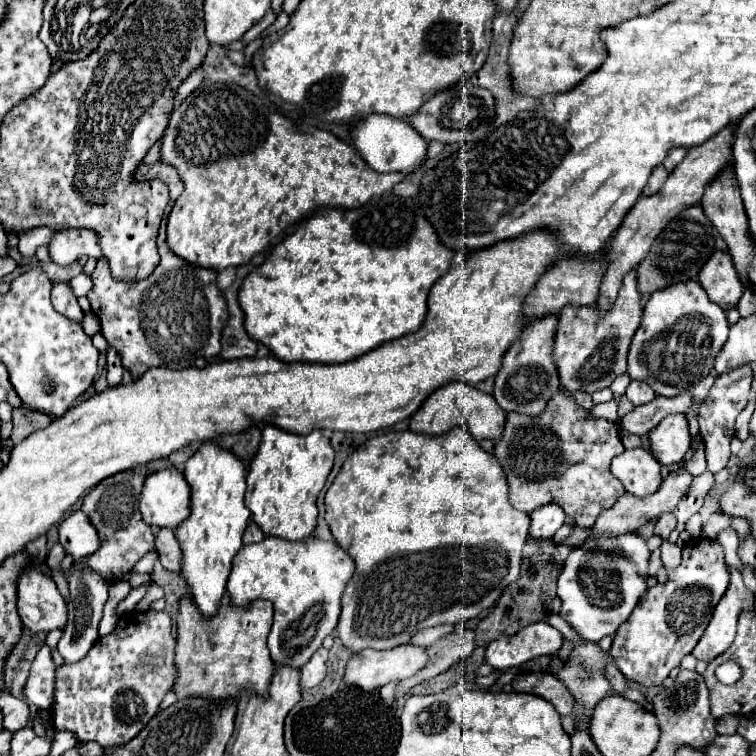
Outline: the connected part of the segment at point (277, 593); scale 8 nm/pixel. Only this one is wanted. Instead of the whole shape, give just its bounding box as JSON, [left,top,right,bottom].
[226,535,354,669]

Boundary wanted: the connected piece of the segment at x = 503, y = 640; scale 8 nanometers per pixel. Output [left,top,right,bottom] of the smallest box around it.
[486,621,562,671]

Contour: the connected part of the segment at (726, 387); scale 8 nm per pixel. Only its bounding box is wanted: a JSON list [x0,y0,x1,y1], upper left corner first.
[698,367,752,473]

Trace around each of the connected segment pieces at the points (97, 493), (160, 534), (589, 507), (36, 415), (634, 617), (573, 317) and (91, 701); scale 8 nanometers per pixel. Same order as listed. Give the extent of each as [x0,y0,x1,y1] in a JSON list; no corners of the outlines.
[[82,467,154,581],[156,527,180,571],[494,391,624,527],[12,407,52,445],[608,539,728,687],[554,271,642,395],[50,609,176,751]]

